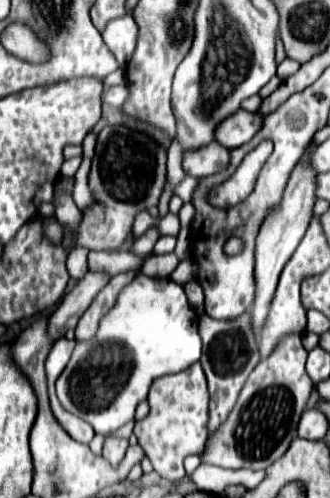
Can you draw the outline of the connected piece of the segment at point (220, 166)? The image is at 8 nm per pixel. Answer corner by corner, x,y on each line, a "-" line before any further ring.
211,143
201,151
193,151
193,155
183,155
183,169
187,175
193,177
207,177
227,169
229,165
229,149
221,147
219,143

